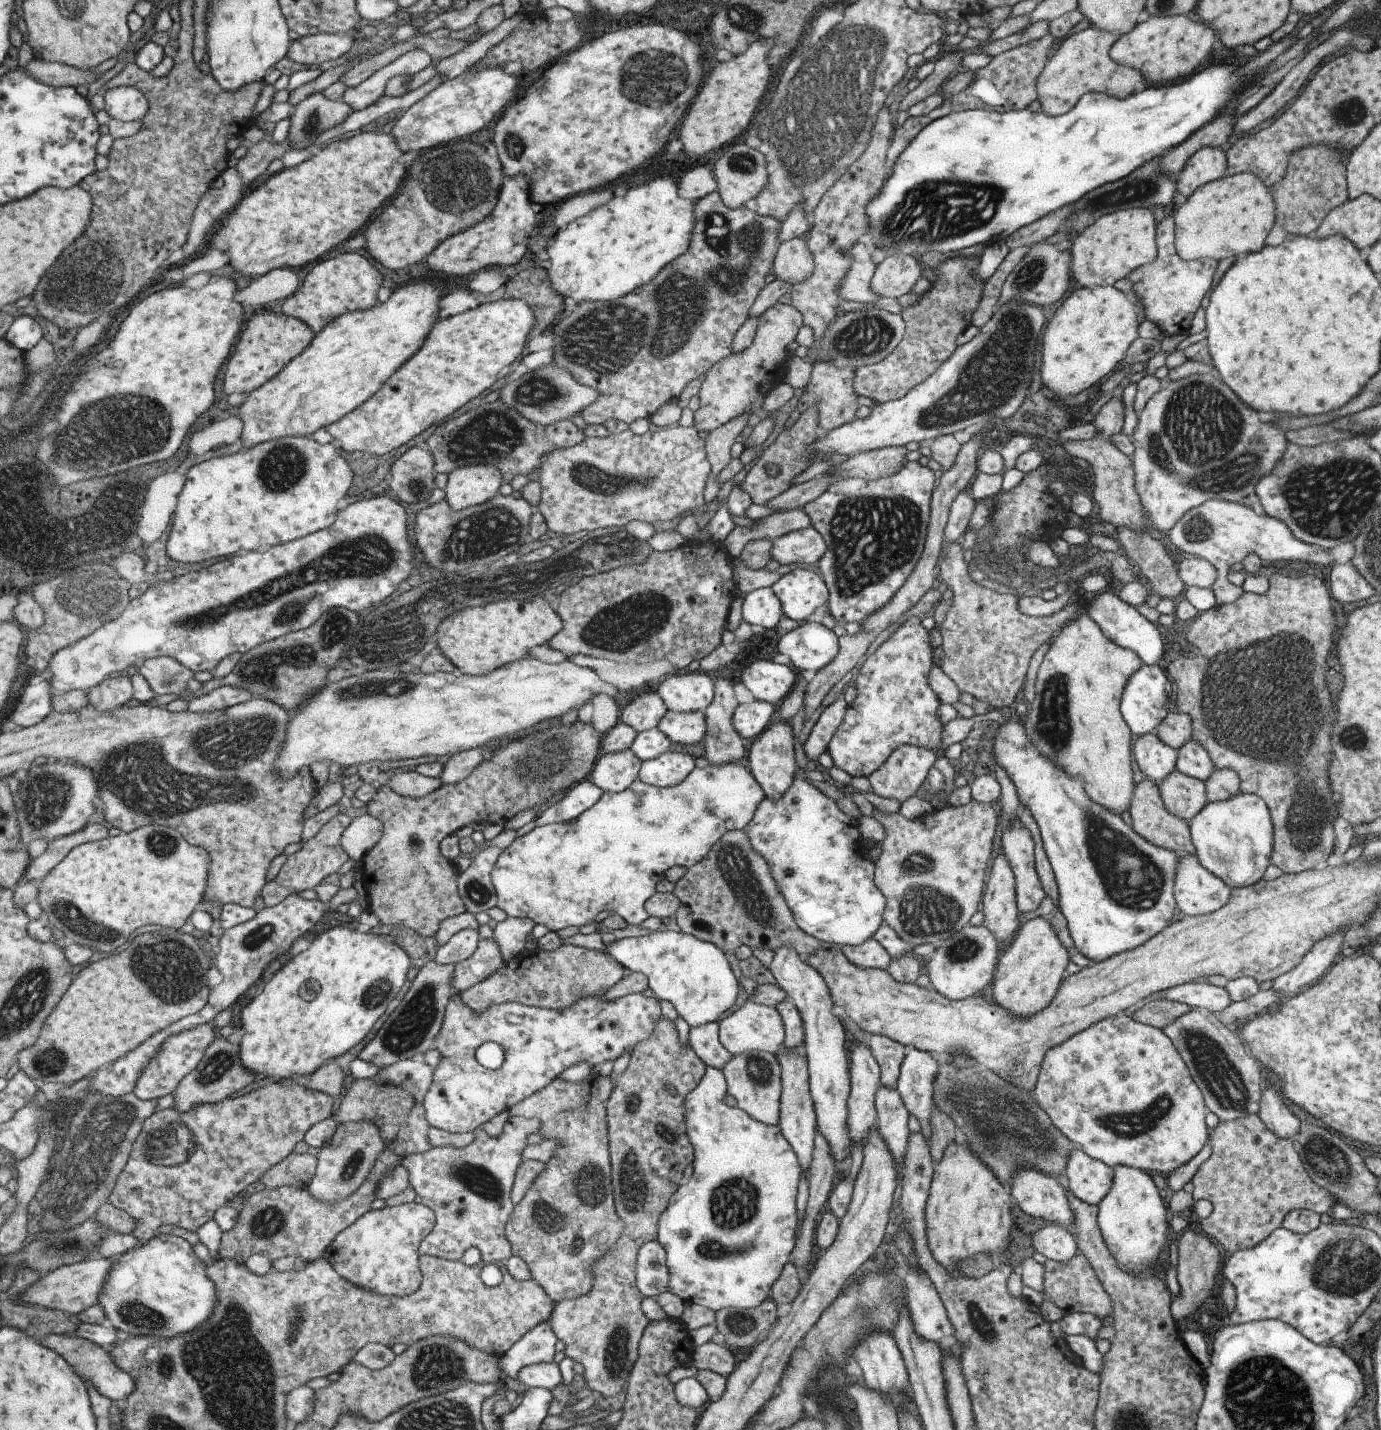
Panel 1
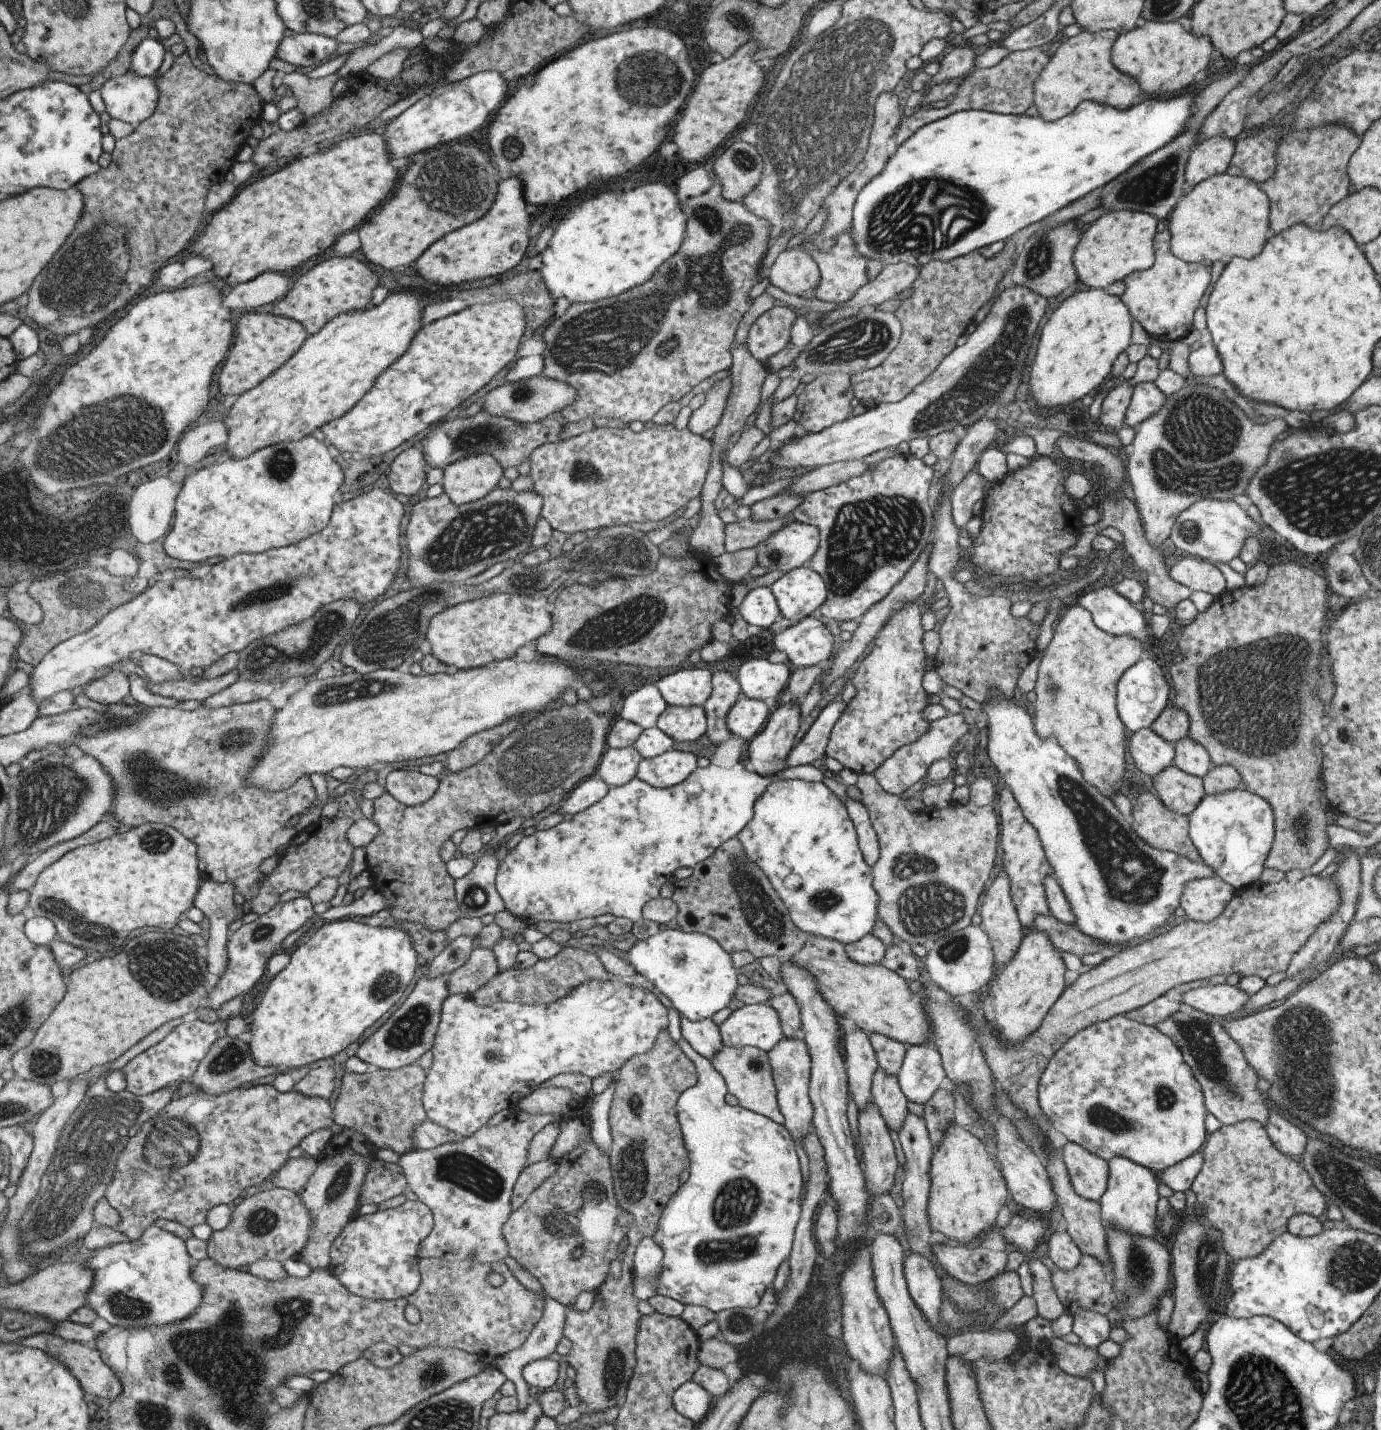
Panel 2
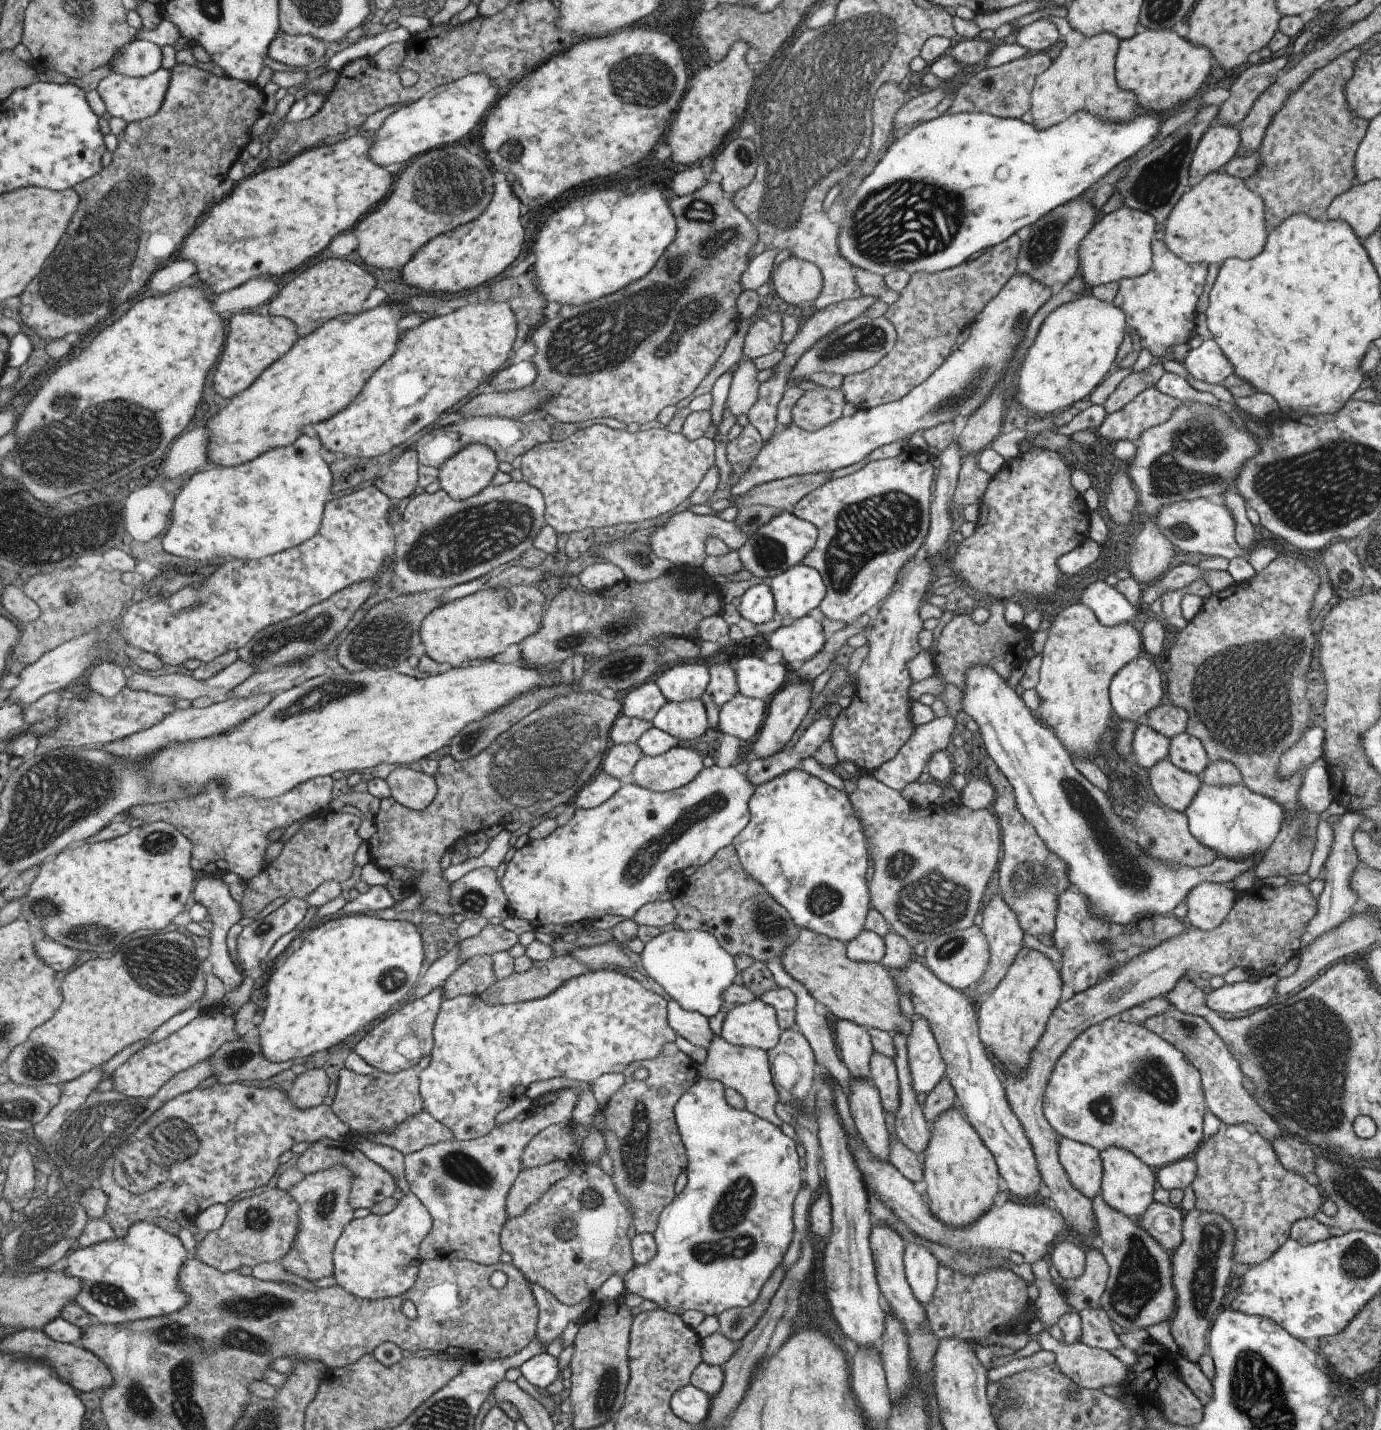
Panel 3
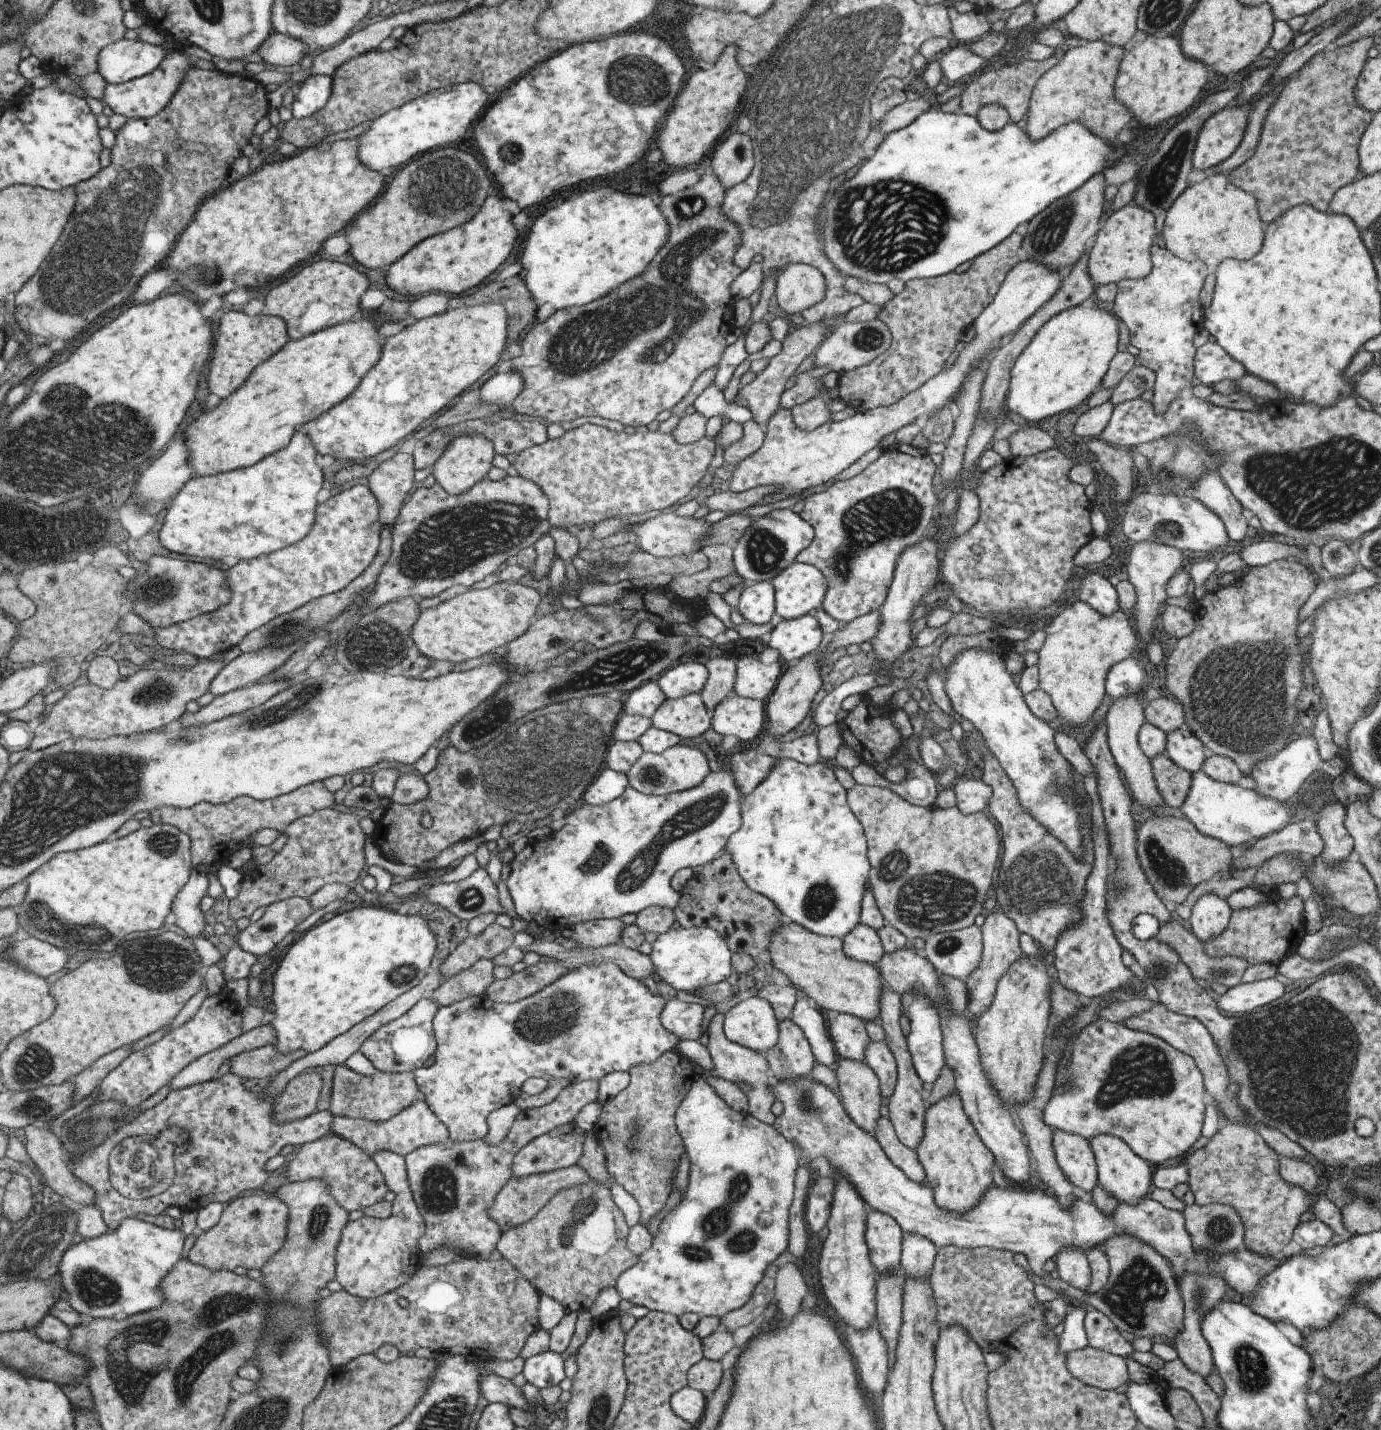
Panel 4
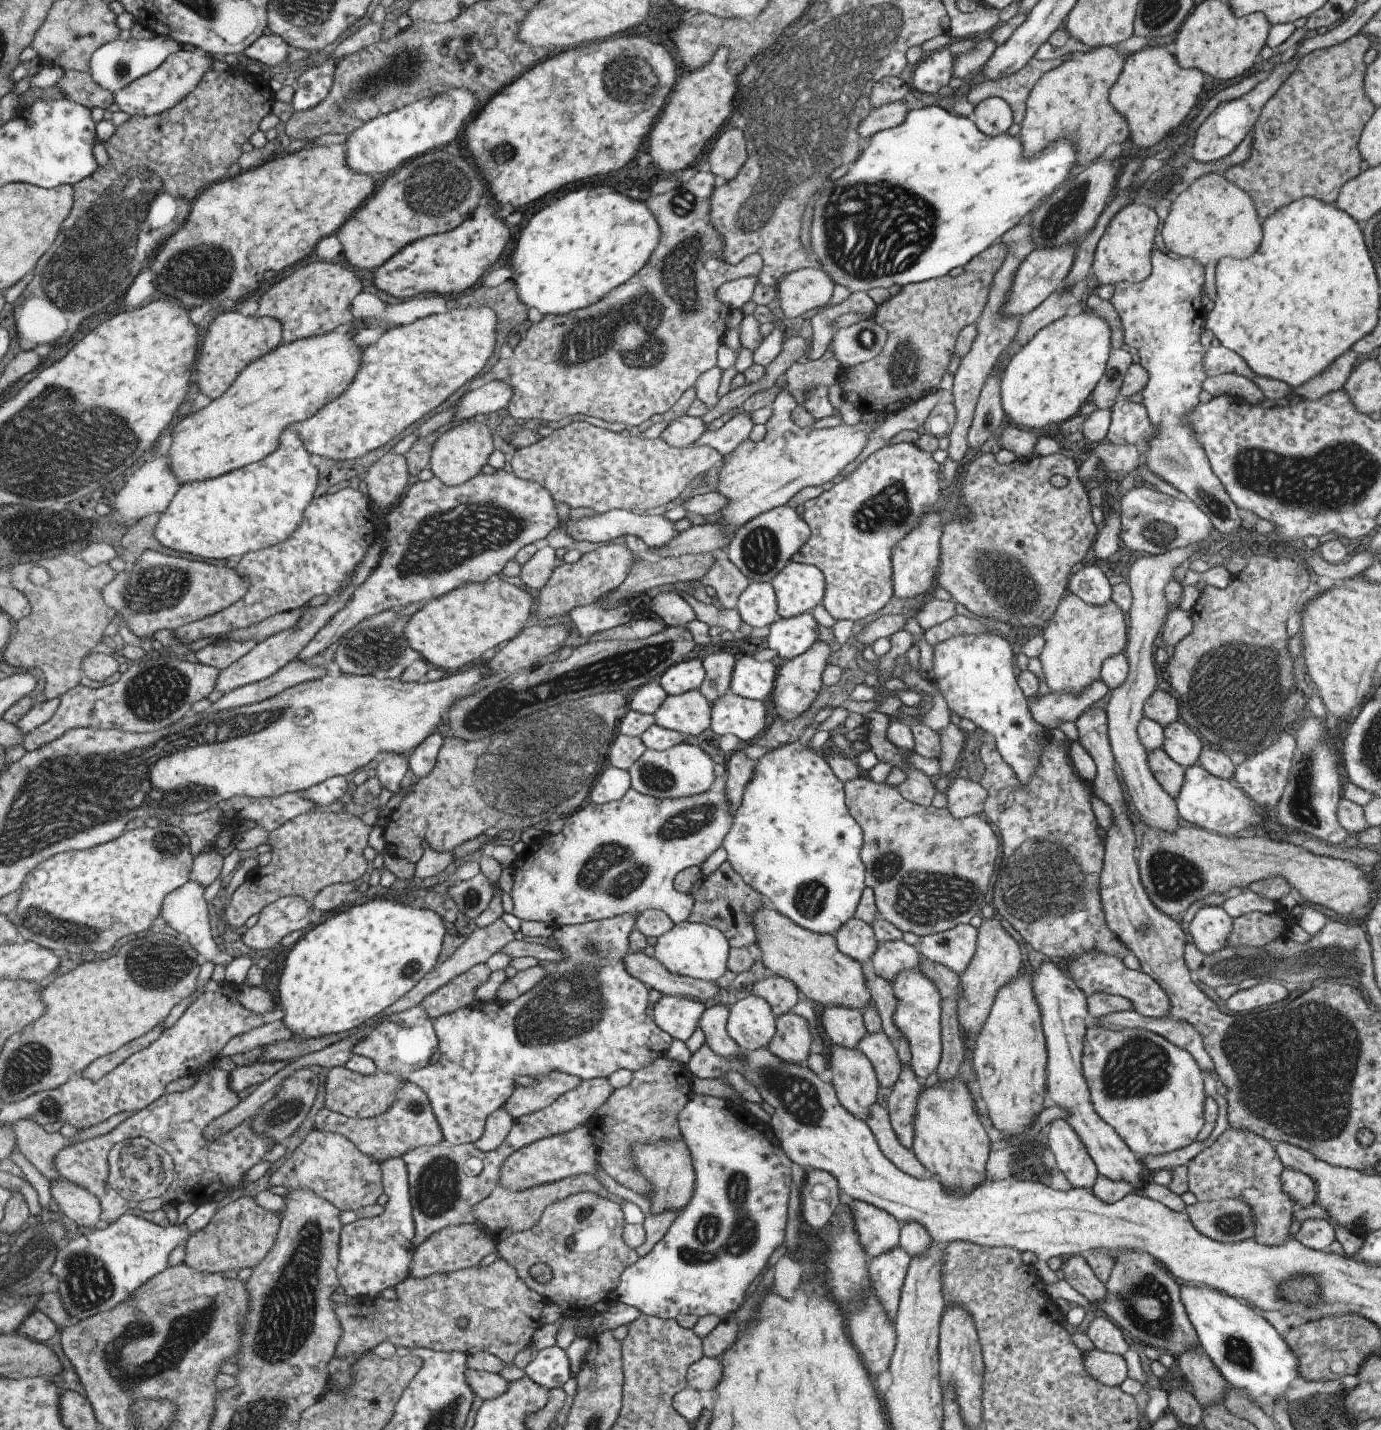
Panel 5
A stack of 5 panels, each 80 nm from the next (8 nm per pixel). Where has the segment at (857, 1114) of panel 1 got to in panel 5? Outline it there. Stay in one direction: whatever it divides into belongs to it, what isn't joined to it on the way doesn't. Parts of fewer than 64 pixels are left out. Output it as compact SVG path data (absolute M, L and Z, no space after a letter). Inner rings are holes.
M831 1004L823 1007L823 1012L821 1012L819 1020L821 1020L821 1026L823 1026L827 1038L829 1038L835 1046L839 1046L839 1048L857 1050L859 1040L861 1040L861 1038L866 1034L861 1011L855 1010L855 1008L831 1006Z

